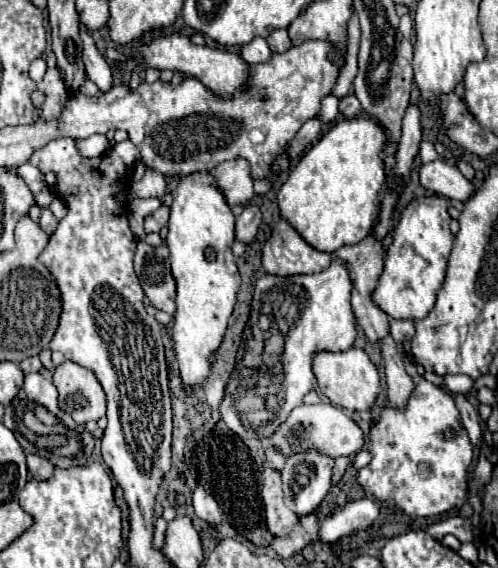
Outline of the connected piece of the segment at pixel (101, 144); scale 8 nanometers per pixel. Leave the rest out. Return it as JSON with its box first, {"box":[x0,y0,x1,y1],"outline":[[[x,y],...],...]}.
{"box":[77,134,109,158],"outline":[[[93,134],[85,140],[77,140],[77,148],[85,158],[93,158],[93,156],[101,156],[109,150],[109,140],[103,134]]]}

